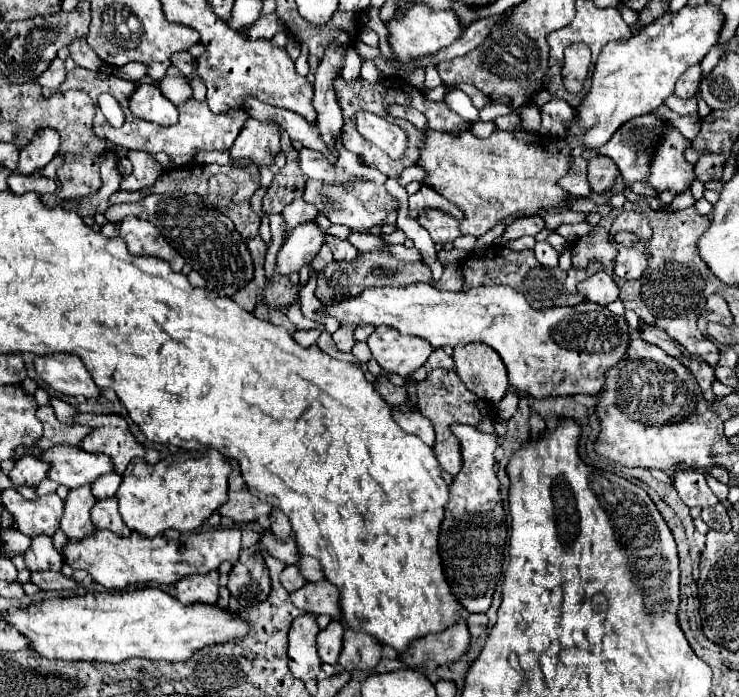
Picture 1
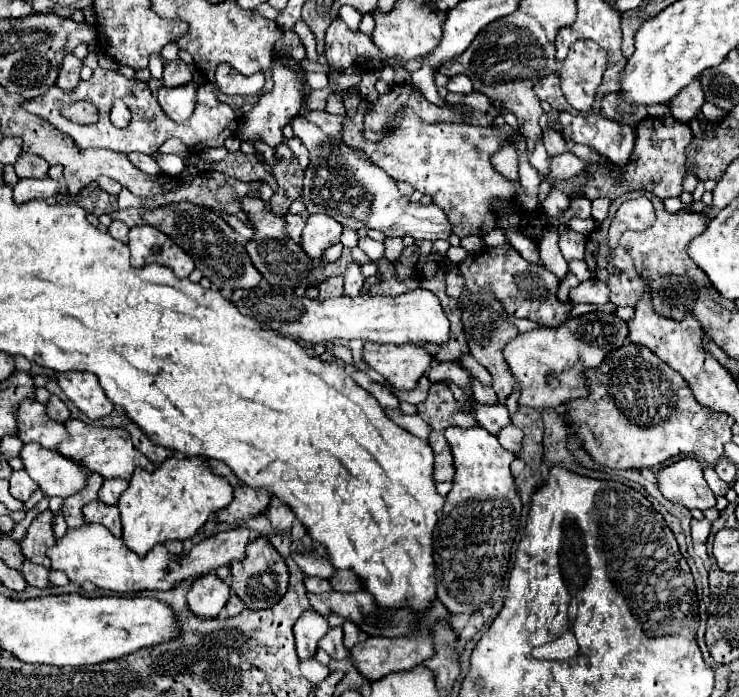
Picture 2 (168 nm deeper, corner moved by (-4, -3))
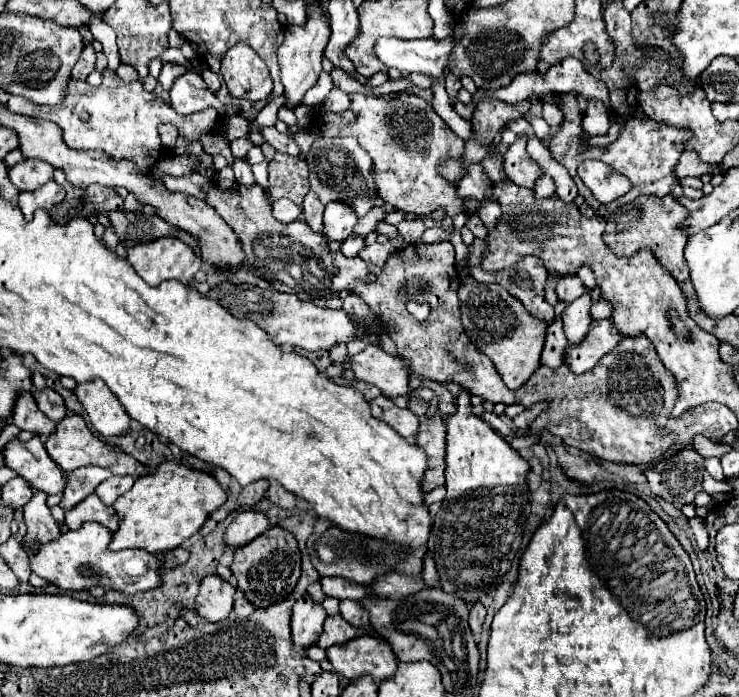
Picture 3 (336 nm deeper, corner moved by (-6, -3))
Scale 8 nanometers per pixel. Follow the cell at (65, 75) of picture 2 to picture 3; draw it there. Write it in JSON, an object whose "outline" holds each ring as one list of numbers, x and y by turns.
{"outline":[[87,44,87,46,85,46,85,50,81,52,79,62,77,62,77,64,75,64,75,68,73,68,71,78,73,78,73,80,85,80,85,78,95,70,95,60,97,60,95,50,93,50,93,46,91,46,91,44]]}

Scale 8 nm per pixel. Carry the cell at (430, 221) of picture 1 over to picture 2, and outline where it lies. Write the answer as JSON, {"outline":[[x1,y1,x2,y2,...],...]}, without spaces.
{"outline":[[295,116,291,120,295,136,307,146,311,154,311,166,305,170,305,190,303,202,309,214,333,216,339,224,359,230,367,226,369,230,379,230,387,238,393,236,413,236,415,240,447,240,453,232,449,218,435,204,411,202,397,188,397,182,383,172,379,166,355,156,343,142,329,138,321,128,309,122,305,116]]}

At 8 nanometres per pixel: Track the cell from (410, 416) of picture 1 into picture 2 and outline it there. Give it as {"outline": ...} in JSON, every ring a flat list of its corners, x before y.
{"outline":[[385,410,385,414,401,428,405,428,407,432,411,432,413,436,419,436,423,440,429,438,429,424,425,424,425,420,421,420,421,416,409,416,403,414,401,410]]}

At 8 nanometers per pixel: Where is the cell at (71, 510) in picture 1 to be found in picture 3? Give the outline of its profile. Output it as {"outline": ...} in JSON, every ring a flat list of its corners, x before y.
{"outline":[[83,466,71,472,69,480,67,480,67,488,63,490,63,500,61,500,61,508,69,510,73,506,77,506,83,498,87,498,89,494,95,492,97,484,101,484,103,480,111,478,113,474,105,468,99,466]]}

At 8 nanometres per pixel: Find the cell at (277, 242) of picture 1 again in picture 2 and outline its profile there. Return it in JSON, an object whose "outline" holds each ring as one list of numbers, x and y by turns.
{"outline":[[285,214,285,232,287,232,289,240,293,240,295,244,297,244,299,238,301,238,303,226,305,226,305,220,303,220,303,218,293,216,293,214]]}

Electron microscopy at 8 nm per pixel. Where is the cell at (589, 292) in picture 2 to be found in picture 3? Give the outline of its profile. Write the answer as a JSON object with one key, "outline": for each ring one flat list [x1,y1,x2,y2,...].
{"outline":[[563,276,563,278,559,278,555,292,561,300,565,300,569,304,569,302,577,300,581,294,585,294,587,288,585,288,585,284,581,282,579,276]]}

